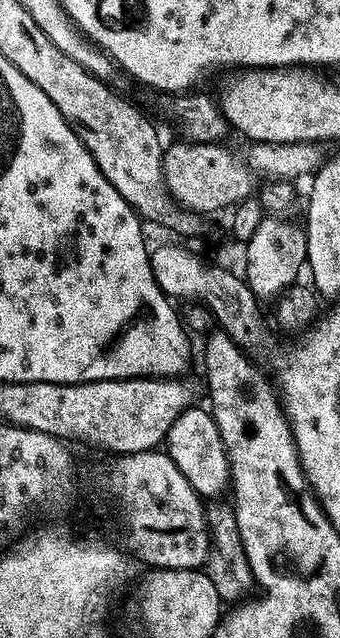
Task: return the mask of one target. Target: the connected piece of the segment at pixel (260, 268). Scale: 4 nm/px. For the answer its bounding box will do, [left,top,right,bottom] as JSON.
[244,216,306,299]

